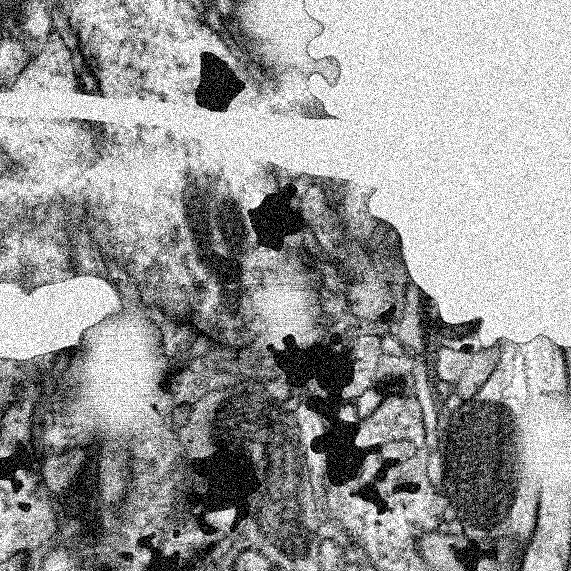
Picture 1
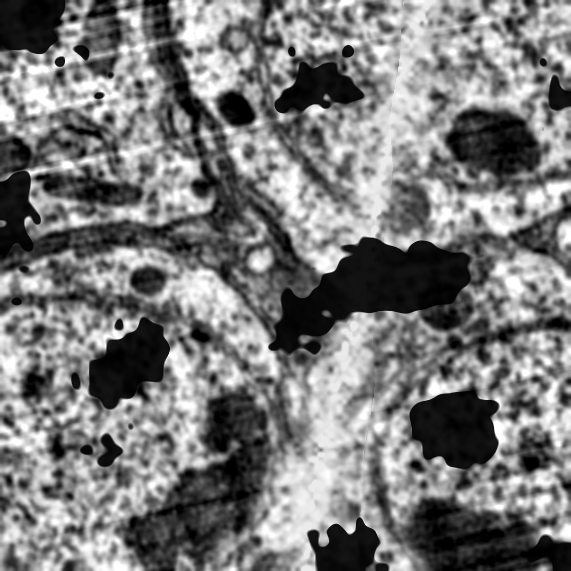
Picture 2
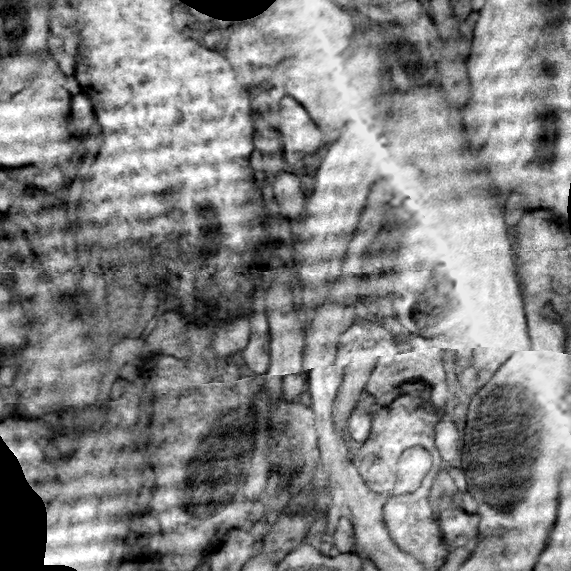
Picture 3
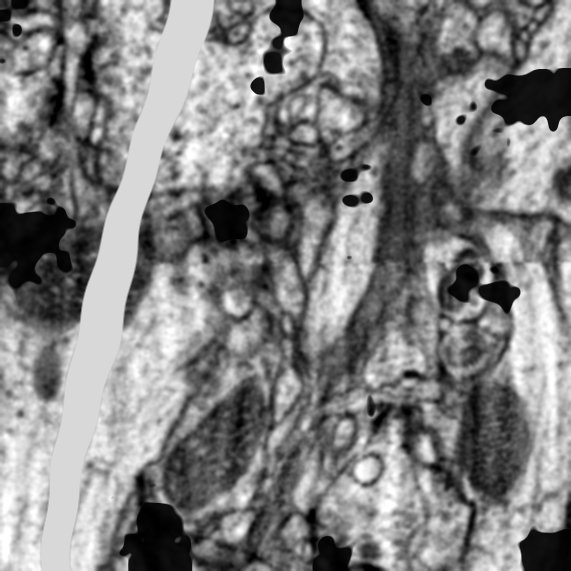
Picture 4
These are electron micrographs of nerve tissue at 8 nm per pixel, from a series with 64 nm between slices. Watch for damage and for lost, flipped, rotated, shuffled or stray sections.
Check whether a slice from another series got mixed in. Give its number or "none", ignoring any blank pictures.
2

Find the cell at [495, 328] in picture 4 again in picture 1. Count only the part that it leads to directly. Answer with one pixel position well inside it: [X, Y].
[483, 364]

